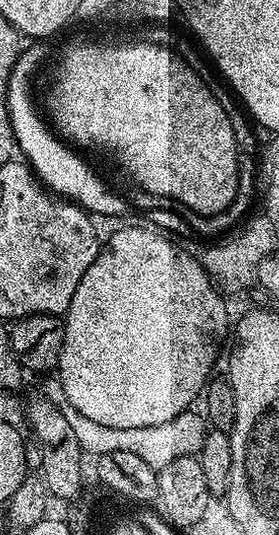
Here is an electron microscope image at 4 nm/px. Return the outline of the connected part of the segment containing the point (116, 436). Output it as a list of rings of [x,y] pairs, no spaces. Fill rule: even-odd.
[[[59,378],[45,379],[48,380],[44,383],[43,398],[49,399],[62,413],[62,417],[66,417],[66,422],[70,424],[70,430],[74,432],[74,437],[85,456],[99,457],[113,452],[134,453],[135,456],[142,457],[146,464],[156,471],[161,471],[163,467],[170,465],[170,461],[178,457],[190,457],[195,453],[196,448],[201,448],[202,441],[206,441],[210,430],[205,416],[196,409],[178,413],[178,417],[170,421],[162,421],[162,425],[150,425],[142,429],[114,429],[110,425],[101,425],[98,421],[85,417],[83,413],[78,413],[78,409],[70,405],[70,397],[66,397],[66,389],[62,389]]]

